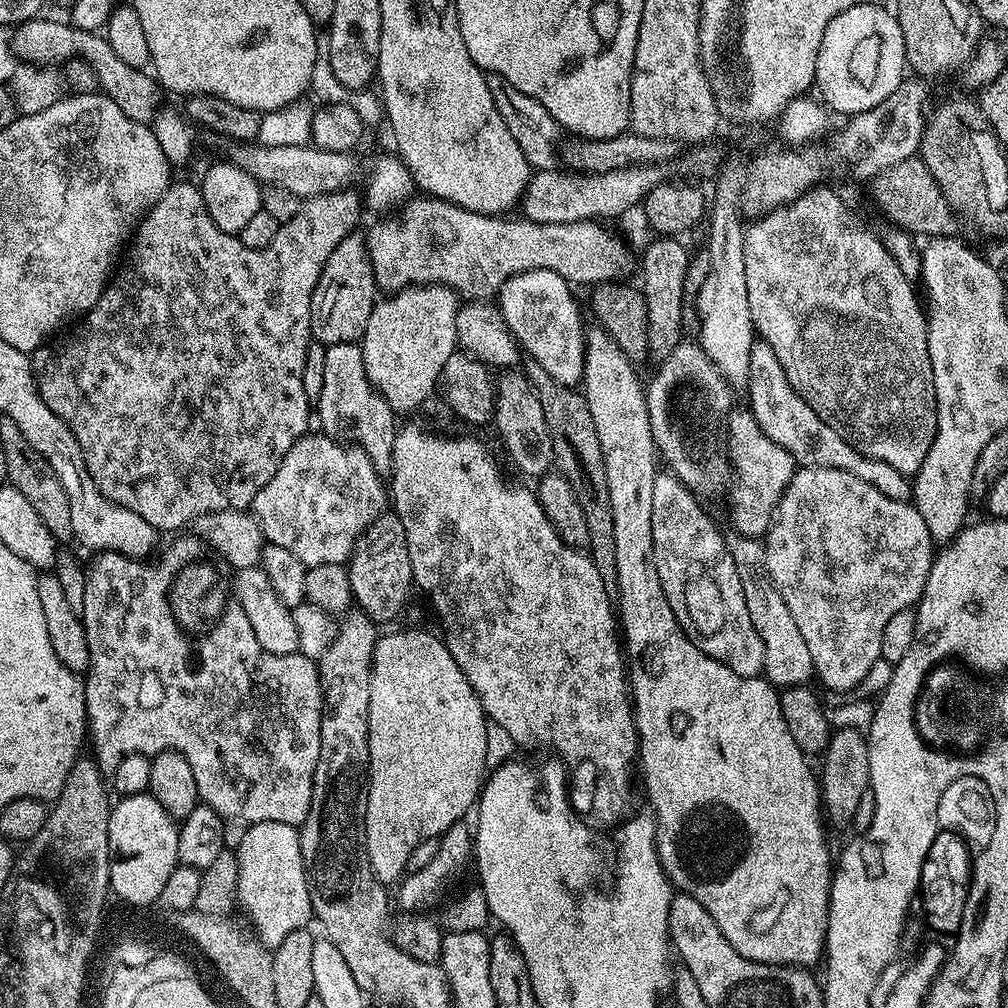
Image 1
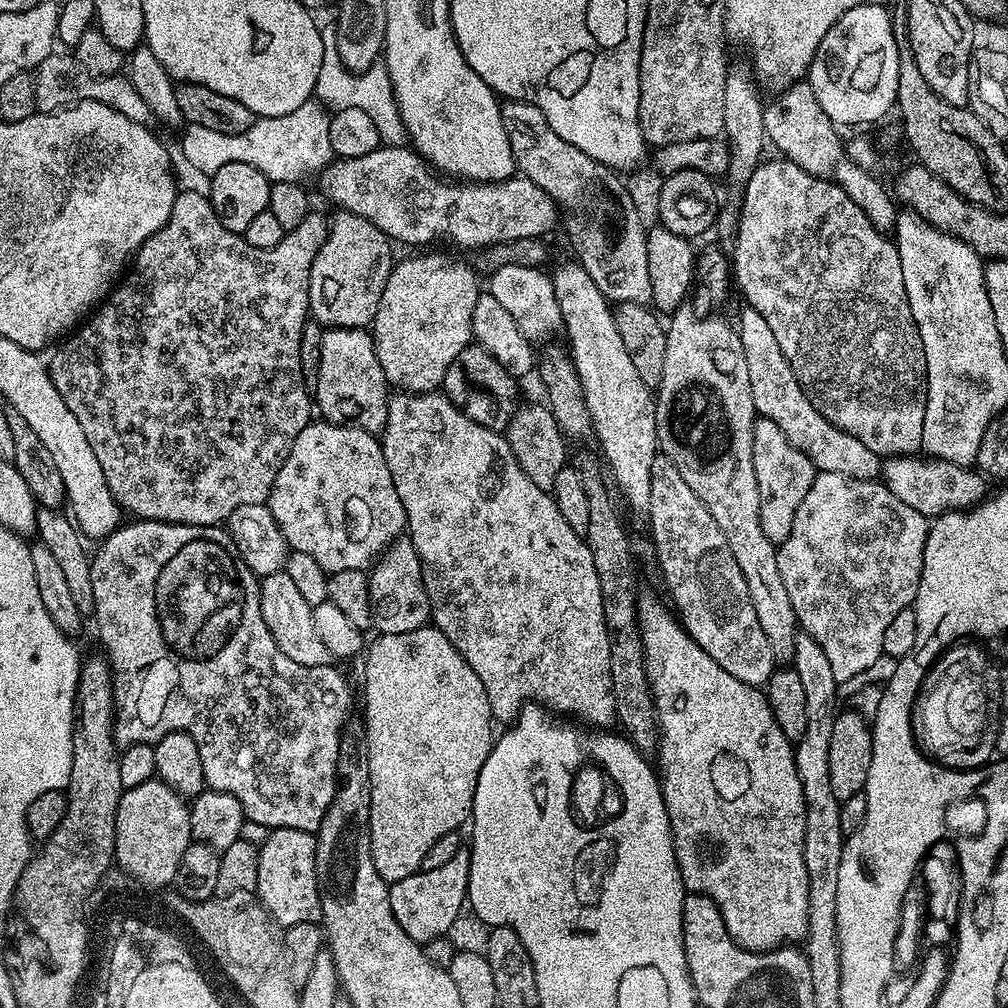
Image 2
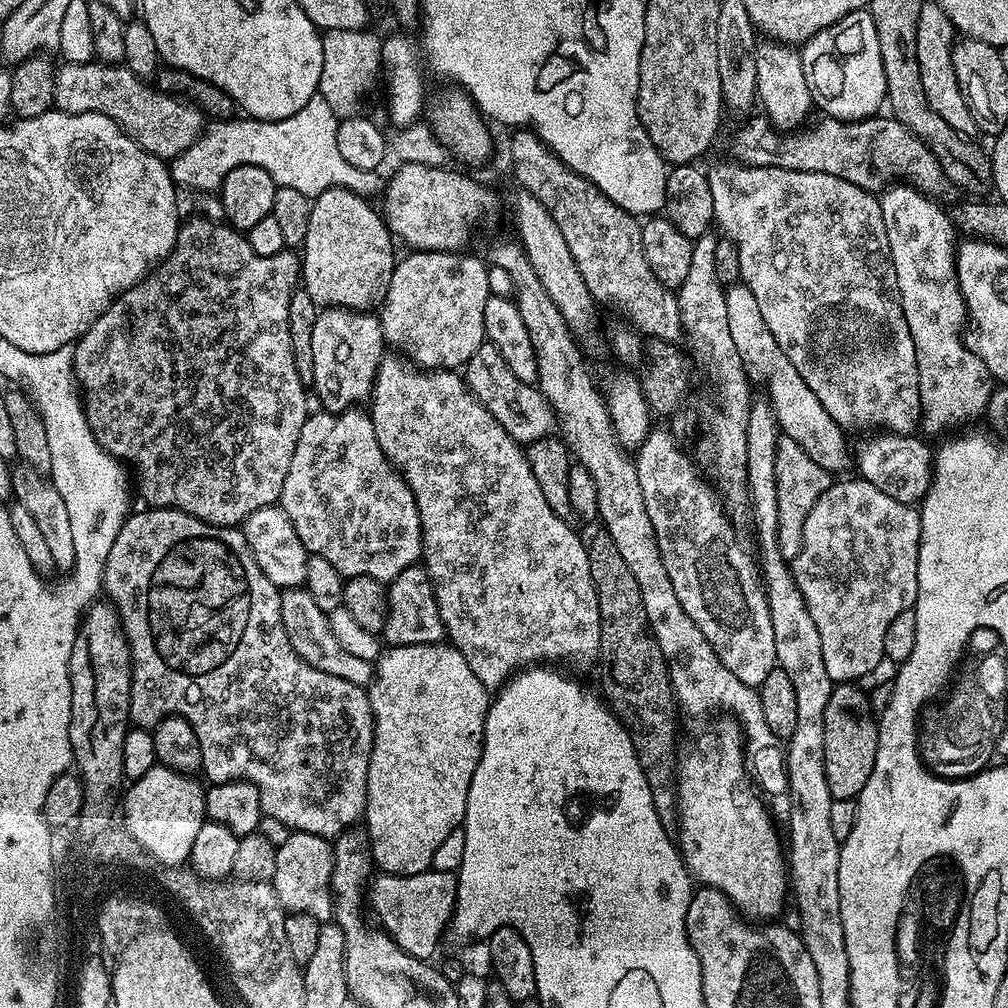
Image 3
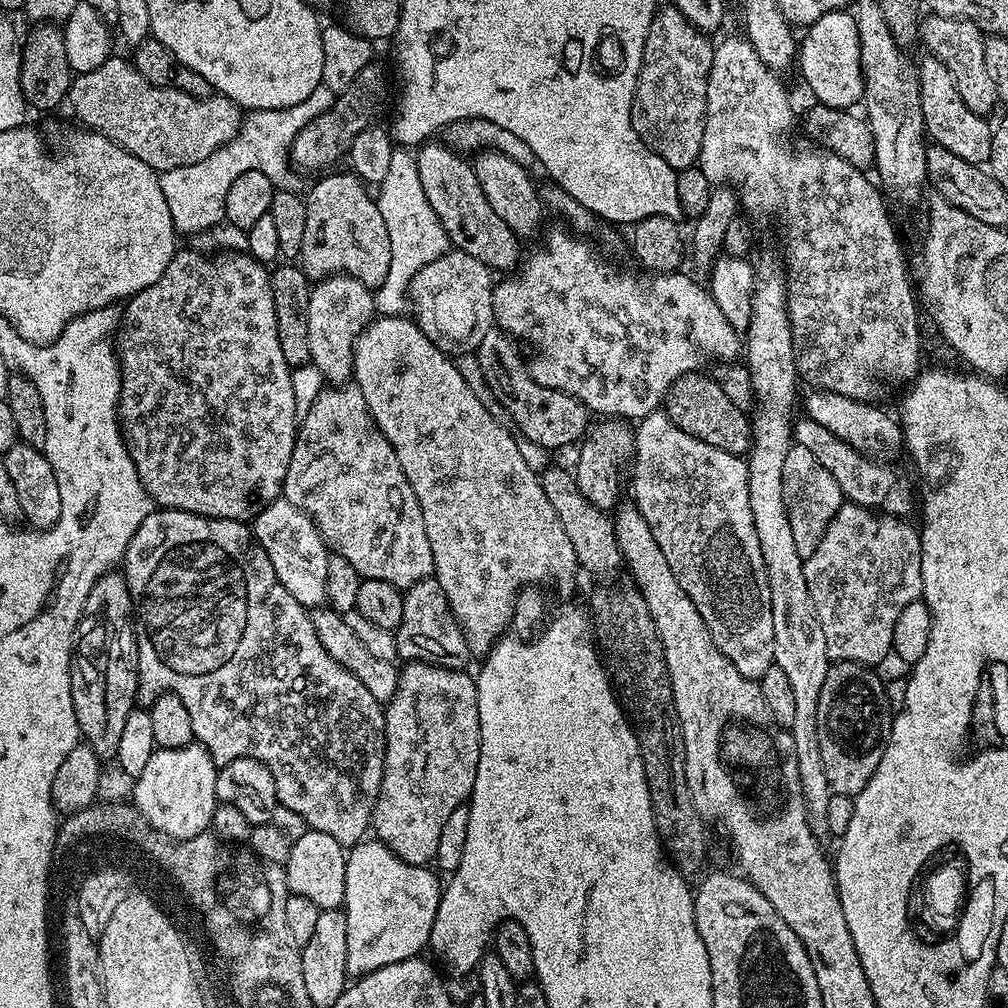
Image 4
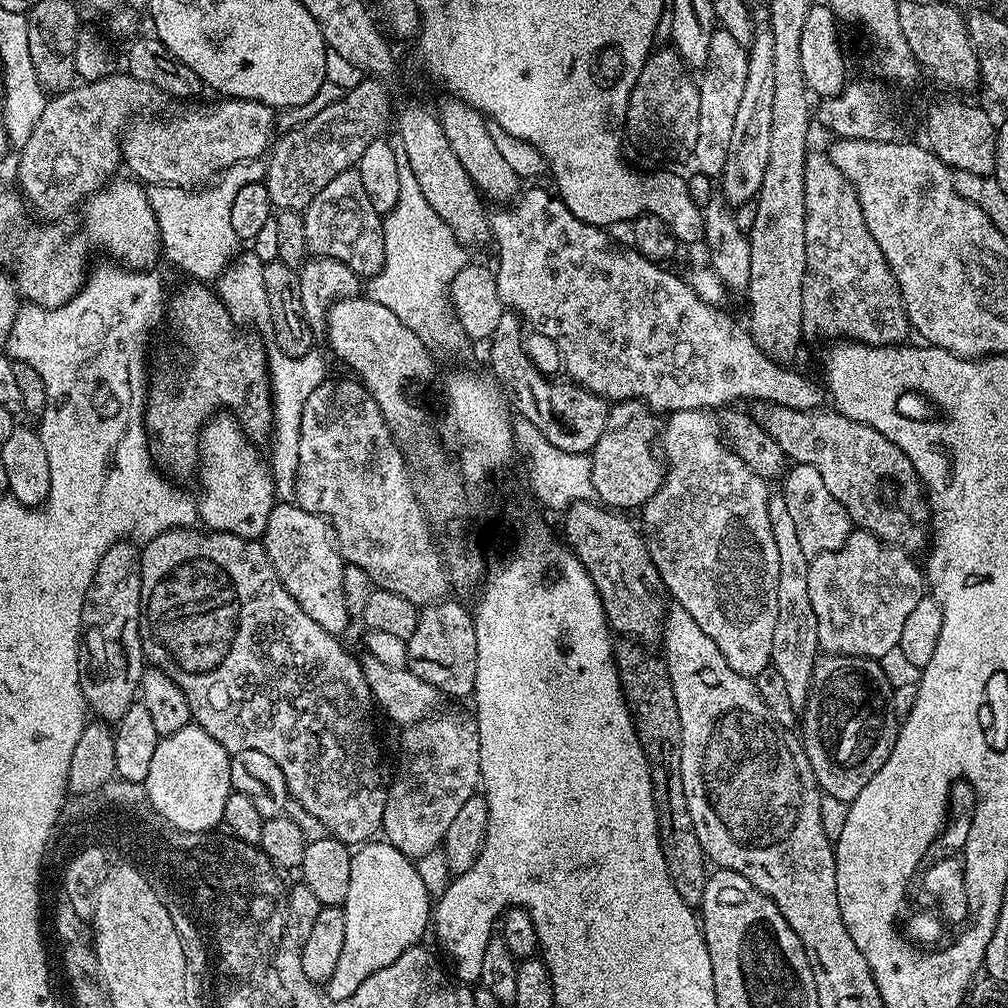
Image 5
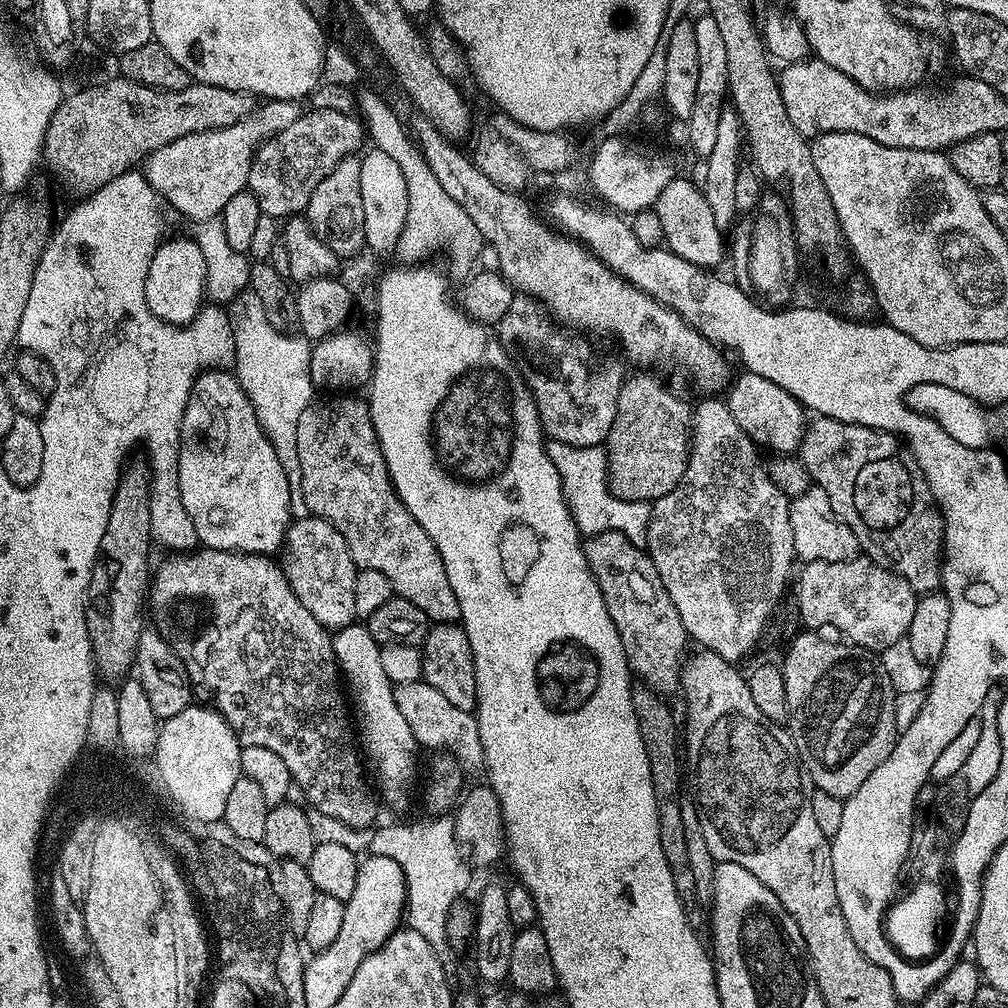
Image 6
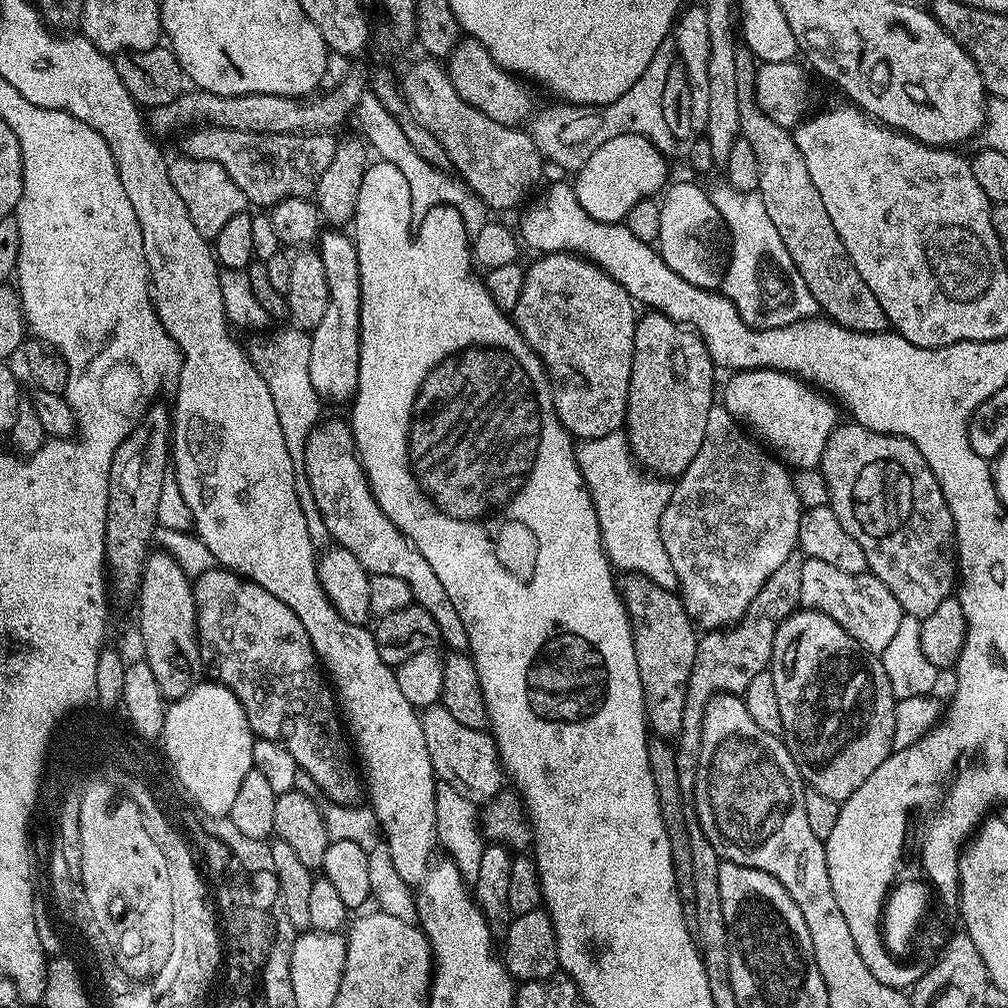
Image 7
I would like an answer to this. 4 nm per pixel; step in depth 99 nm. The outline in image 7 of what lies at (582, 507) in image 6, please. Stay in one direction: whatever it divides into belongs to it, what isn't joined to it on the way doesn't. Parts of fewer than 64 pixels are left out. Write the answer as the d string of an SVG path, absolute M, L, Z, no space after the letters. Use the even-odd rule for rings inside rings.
M623 431L611 432L602 438L580 440L574 451L584 486L592 495L602 546L608 559L617 569L622 568L620 570L623 573L636 572L640 576L650 578L658 586L669 590L675 589L676 575L672 569L670 554L666 554L666 546L662 546L660 537L660 519L672 497L673 485L667 479L655 474L649 475L647 471L641 469L632 455L632 449L628 447L628 437Z

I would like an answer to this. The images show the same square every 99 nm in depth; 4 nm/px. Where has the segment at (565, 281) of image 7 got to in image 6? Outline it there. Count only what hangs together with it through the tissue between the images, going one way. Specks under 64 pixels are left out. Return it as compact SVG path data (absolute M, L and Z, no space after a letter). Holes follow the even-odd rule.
M516 294L494 331L505 346L525 348L529 358L544 371L544 376L529 375L527 381L545 433L570 446L603 445L610 434L610 426L614 426L614 414L618 414L618 394L626 379L625 361L596 356L588 341L591 339L577 338L564 330L556 332L555 327L553 317L540 301Z

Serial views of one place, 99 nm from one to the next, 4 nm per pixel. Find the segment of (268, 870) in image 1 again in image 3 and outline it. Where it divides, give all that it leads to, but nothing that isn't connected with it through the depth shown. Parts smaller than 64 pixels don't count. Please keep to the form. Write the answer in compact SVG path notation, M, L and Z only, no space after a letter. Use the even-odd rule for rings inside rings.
M292 832L286 842L276 849L276 869L271 885L285 913L310 914L315 920L328 922L332 915L332 844L318 834Z

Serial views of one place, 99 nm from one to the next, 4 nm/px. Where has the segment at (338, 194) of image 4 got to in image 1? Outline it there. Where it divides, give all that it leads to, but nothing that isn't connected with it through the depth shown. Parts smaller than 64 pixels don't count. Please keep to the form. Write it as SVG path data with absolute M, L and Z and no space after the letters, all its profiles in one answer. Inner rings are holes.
M353 234L342 238L334 254L330 254L314 290L310 310L312 340L325 346L357 343L363 337L366 322L370 322L370 314L376 303L378 289L365 237Z

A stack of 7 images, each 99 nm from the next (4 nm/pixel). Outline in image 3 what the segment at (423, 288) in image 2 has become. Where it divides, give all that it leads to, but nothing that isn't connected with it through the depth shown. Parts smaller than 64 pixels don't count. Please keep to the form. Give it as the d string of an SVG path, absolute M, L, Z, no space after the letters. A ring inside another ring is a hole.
M415 250L407 253L409 256L397 259L396 269L390 278L390 290L386 290L386 298L378 309L380 325L384 331L385 341L389 345L392 344L393 349L399 350L411 363L425 370L460 370L467 365L469 358L474 354L474 350L478 350L478 346L482 346L486 342L484 335L484 311L486 310L486 302L490 295L488 291L488 270L489 265L483 259L480 260L476 256L464 256L463 251L458 252L417 252Z

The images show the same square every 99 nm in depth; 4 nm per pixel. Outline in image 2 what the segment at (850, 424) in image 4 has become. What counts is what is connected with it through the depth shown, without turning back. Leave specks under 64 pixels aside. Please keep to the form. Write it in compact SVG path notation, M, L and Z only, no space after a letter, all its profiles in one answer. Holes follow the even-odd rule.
M920 454L889 456L882 464L882 483L890 490L890 494L894 494L894 498L901 502L906 502L906 506L918 510L918 514L929 518L939 518L949 510L967 510L973 507L985 495L979 479L981 477L971 467L925 458Z

